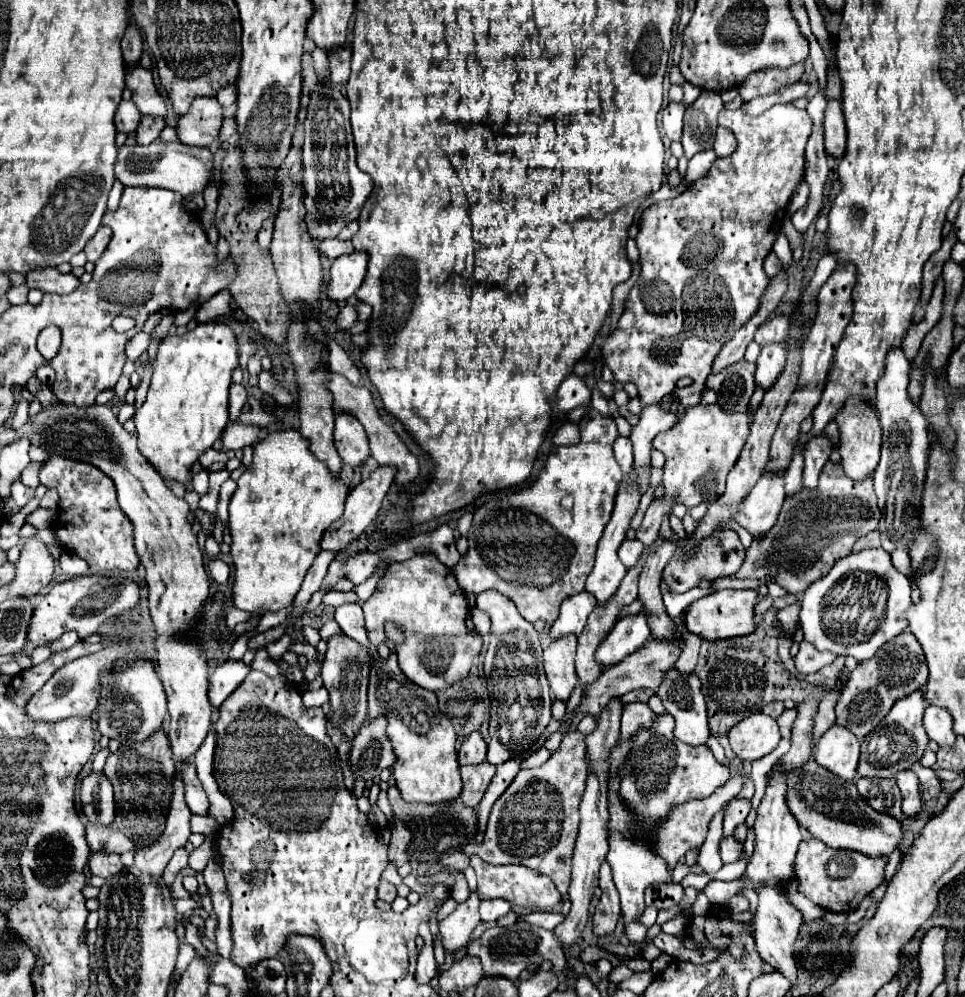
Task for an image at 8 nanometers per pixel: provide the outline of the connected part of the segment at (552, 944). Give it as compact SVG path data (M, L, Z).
M522 919L516 921L514 927L490 927L490 929L486 929L478 939L474 939L468 945L466 955L480 959L484 975L498 975L498 977L506 977L510 981L516 981L524 969L536 967L544 961L552 963L554 973L562 973L566 967L564 947L556 941L552 931L528 925Z

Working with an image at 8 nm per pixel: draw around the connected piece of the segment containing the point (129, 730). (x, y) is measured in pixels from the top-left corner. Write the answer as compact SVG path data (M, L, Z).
M140 661L134 667L112 671L100 677L102 693L98 699L98 731L110 739L118 739L124 745L142 743L154 735L168 719L166 711L166 693L162 691L162 681L158 679L156 669Z

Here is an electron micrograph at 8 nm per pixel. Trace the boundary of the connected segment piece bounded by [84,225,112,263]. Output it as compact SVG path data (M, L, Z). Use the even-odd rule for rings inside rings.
M100 227L98 229L98 233L94 235L94 239L90 239L90 243L86 243L86 247L84 247L84 253L86 253L86 257L88 257L88 261L96 261L102 253L104 253L104 249L108 247L108 243L110 243L110 235L112 235L112 231L110 231L110 227Z

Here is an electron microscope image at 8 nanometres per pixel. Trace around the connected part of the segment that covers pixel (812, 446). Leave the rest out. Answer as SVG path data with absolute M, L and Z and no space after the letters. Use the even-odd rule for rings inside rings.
M820 433L806 441L804 445L804 485L814 489L818 485L818 475L832 453L832 441Z

